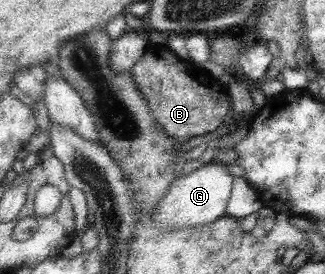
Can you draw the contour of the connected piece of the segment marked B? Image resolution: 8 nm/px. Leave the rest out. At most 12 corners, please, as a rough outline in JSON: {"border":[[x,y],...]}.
{"border":[[146,42],[129,75],[153,117],[182,142],[230,108],[208,73]]}

